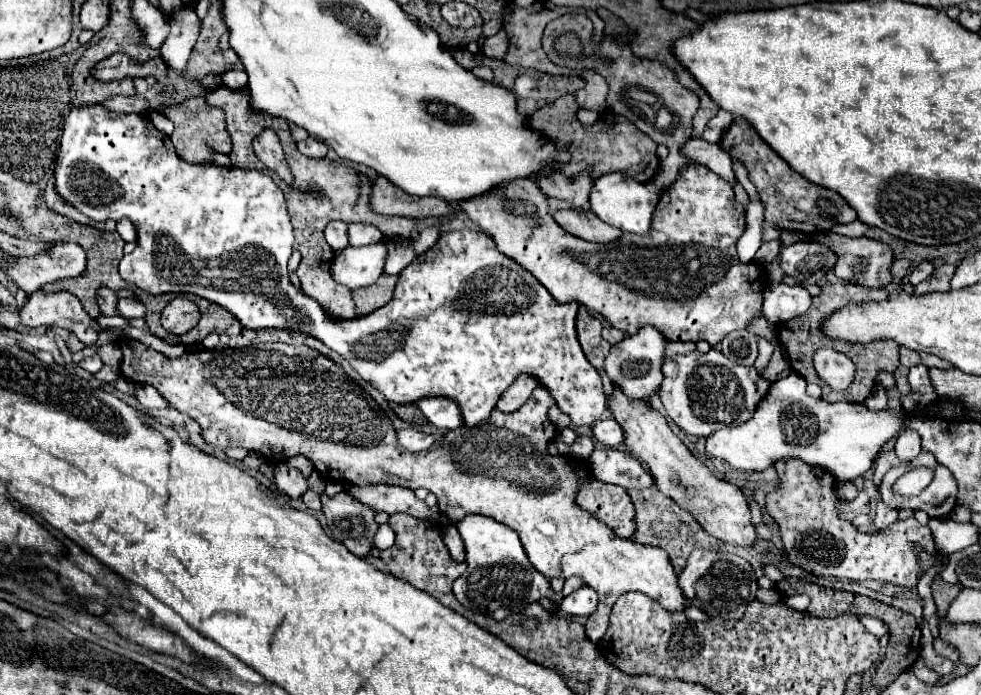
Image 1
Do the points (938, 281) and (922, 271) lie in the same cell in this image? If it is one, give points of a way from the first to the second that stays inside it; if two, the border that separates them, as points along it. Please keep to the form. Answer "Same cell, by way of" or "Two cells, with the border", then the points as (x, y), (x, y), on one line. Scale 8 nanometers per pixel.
Two cells, with the border (914, 286), (928, 279), (928, 277), (930, 277), (930, 275), (934, 272), (936, 264)

